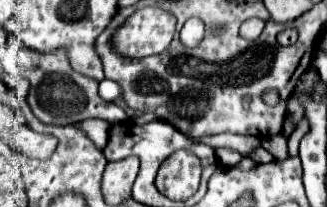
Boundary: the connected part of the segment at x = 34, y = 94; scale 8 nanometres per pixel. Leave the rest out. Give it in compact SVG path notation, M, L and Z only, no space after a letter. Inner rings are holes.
M21 48L17 54L19 70L21 76L31 82L27 104L31 106L33 114L43 122L43 124L73 124L73 122L83 122L87 118L101 118L111 124L127 120L127 114L113 102L105 102L97 94L99 82L93 78L87 78L83 74L77 74L75 70L69 68L67 56L65 54L39 54L29 48Z

